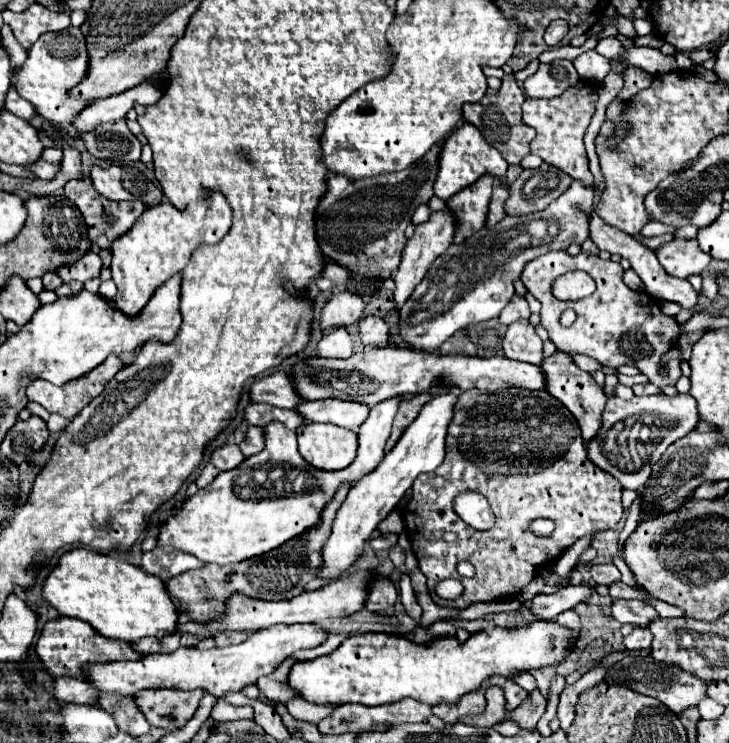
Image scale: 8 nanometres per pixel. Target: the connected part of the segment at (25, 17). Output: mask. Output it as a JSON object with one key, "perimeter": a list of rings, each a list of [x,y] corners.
{"perimeter":[[[37,4],[29,6],[21,14],[5,12],[1,16],[3,16],[3,22],[11,26],[17,42],[25,50],[29,50],[39,40],[41,34],[49,30],[63,30],[69,26],[69,14],[51,14],[47,8]]]}

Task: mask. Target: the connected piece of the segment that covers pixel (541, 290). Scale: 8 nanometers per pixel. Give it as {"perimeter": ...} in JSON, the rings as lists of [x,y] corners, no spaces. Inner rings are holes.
{"perimeter":[[[567,250],[561,252],[549,252],[545,256],[539,256],[537,260],[531,260],[525,264],[525,272],[521,272],[521,280],[525,288],[541,302],[541,324],[549,332],[549,338],[553,344],[571,354],[585,354],[595,358],[597,362],[605,364],[633,364],[649,378],[655,386],[675,386],[677,378],[681,376],[679,364],[669,362],[665,366],[665,376],[655,372],[655,358],[661,360],[661,356],[669,350],[671,338],[679,334],[679,324],[675,318],[665,316],[657,302],[651,296],[645,296],[647,292],[635,292],[623,282],[623,268],[619,262],[601,260],[599,256],[585,254],[583,250],[577,256],[571,256]],[[571,270],[585,270],[597,284],[597,292],[593,292],[589,298],[581,298],[577,302],[561,302],[553,296],[551,284]],[[565,308],[573,308],[577,314],[577,320],[573,326],[563,328],[559,324],[559,316]]]}

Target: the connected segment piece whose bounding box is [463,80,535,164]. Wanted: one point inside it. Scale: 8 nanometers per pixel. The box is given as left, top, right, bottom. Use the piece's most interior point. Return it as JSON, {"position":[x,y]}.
{"position":[497,116]}

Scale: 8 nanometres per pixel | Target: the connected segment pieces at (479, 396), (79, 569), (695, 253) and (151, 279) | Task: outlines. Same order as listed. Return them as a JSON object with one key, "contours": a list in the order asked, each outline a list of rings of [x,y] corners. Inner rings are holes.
{"contours":[[[[507,388],[497,394],[485,396],[477,390],[467,390],[459,396],[459,402],[455,406],[453,420],[447,430],[445,438],[445,460],[441,464],[441,474],[421,474],[417,476],[413,484],[413,502],[407,504],[403,510],[405,528],[413,546],[413,552],[419,560],[421,572],[427,576],[427,590],[435,604],[449,606],[463,610],[471,606],[473,602],[499,602],[507,600],[511,596],[517,596],[537,574],[541,566],[553,564],[565,548],[575,544],[579,538],[603,530],[615,528],[615,524],[623,516],[621,506],[621,484],[615,476],[609,476],[601,468],[597,468],[587,458],[587,448],[581,438],[581,430],[577,426],[577,420],[573,414],[549,392],[529,392],[523,394],[523,390]],[[493,472],[533,472],[533,474],[489,474]],[[467,490],[475,490],[483,494],[493,508],[493,514],[497,518],[495,526],[487,532],[477,532],[475,528],[467,526],[459,516],[453,512],[453,498],[457,494],[463,494]],[[535,518],[551,518],[557,522],[557,528],[553,536],[549,538],[537,538],[531,532],[527,532],[527,524]],[[469,560],[477,574],[475,578],[463,578],[457,572],[457,562]],[[445,578],[457,578],[463,582],[465,592],[457,600],[441,600],[435,594],[435,584]]],[[[85,548],[69,550],[61,556],[57,568],[45,580],[43,596],[63,616],[85,620],[97,628],[101,636],[129,644],[145,636],[169,636],[177,632],[179,624],[177,608],[165,584],[157,576],[145,574],[133,564],[117,562],[111,556]]],[[[673,238],[671,242],[665,242],[655,250],[655,254],[661,266],[671,276],[679,278],[701,274],[711,262],[711,256],[705,256],[705,252],[701,252],[697,240],[683,240],[683,238]]],[[[213,192],[203,204],[189,204],[183,212],[171,204],[159,204],[147,208],[125,236],[119,236],[111,244],[111,272],[117,284],[115,306],[129,318],[137,316],[151,300],[155,290],[171,276],[179,274],[191,254],[201,244],[217,244],[231,228],[231,208],[221,192]]]]}

